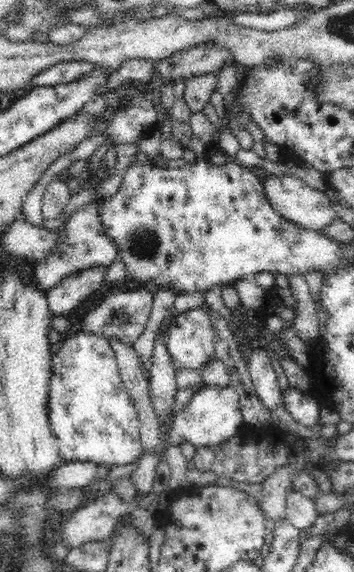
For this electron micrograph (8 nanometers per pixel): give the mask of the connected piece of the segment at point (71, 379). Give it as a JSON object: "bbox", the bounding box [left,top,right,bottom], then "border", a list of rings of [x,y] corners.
{"bbox":[47,330,142,465],"border":[[[81,330],[62,338],[54,347],[51,370],[47,414],[61,459],[126,465],[142,455],[138,410],[104,336]]]}

